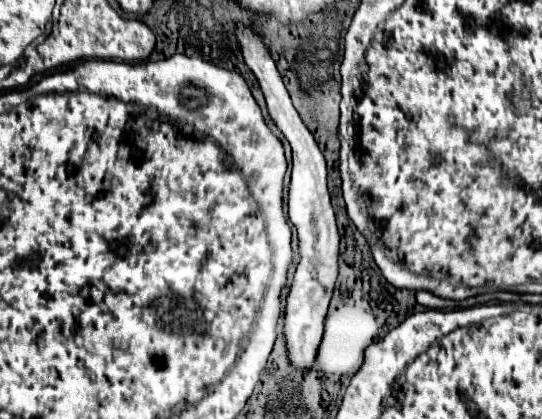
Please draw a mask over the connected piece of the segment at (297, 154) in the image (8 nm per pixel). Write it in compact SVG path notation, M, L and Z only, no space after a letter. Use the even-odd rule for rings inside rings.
M237 28L237 40L243 48L245 64L253 70L259 80L259 86L265 94L269 116L289 140L293 150L293 176L289 186L289 220L295 224L299 234L299 264L293 276L293 284L287 296L285 310L285 340L287 354L293 366L301 372L307 372L315 360L321 336L323 336L323 320L327 316L327 306L333 294L333 286L337 280L337 260L339 260L339 232L335 224L335 212L331 206L331 198L327 192L327 168L325 158L313 140L313 134L307 130L297 110L291 104L291 98L283 86L283 80L275 68L275 62L269 56L261 38L249 28Z

